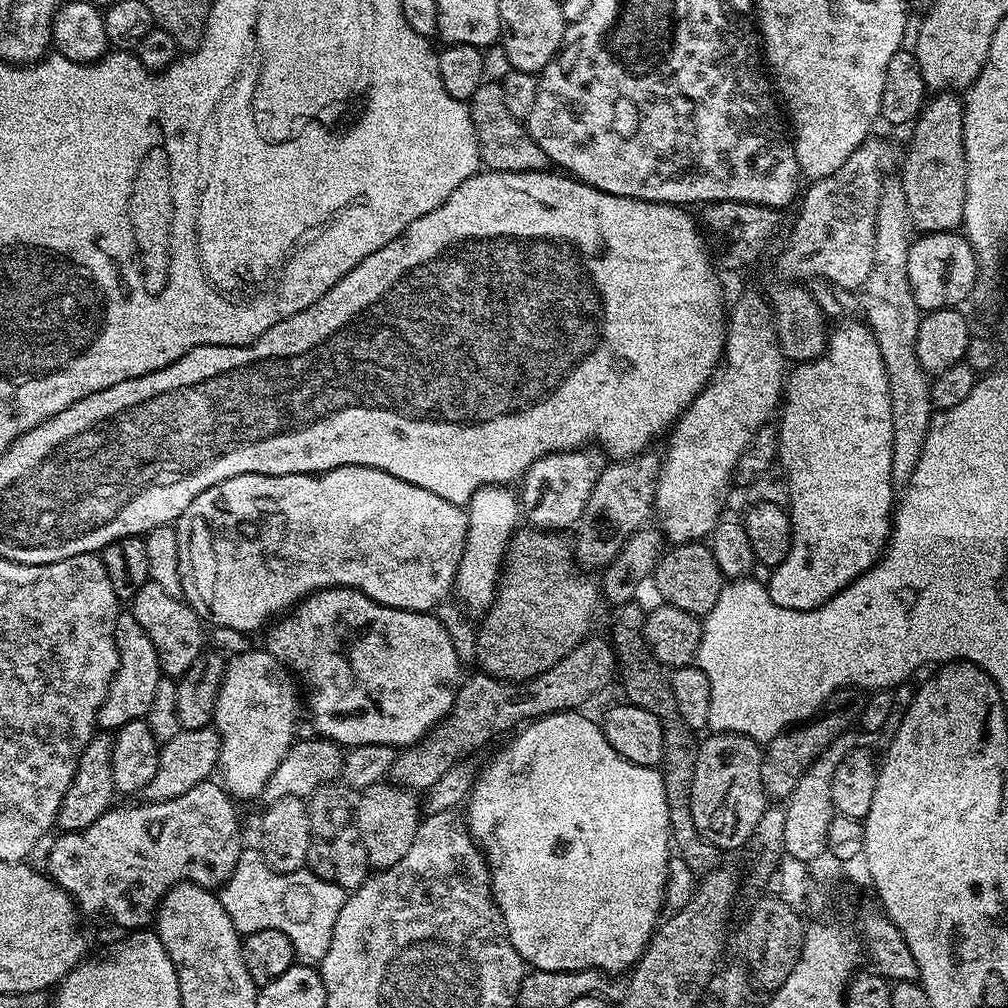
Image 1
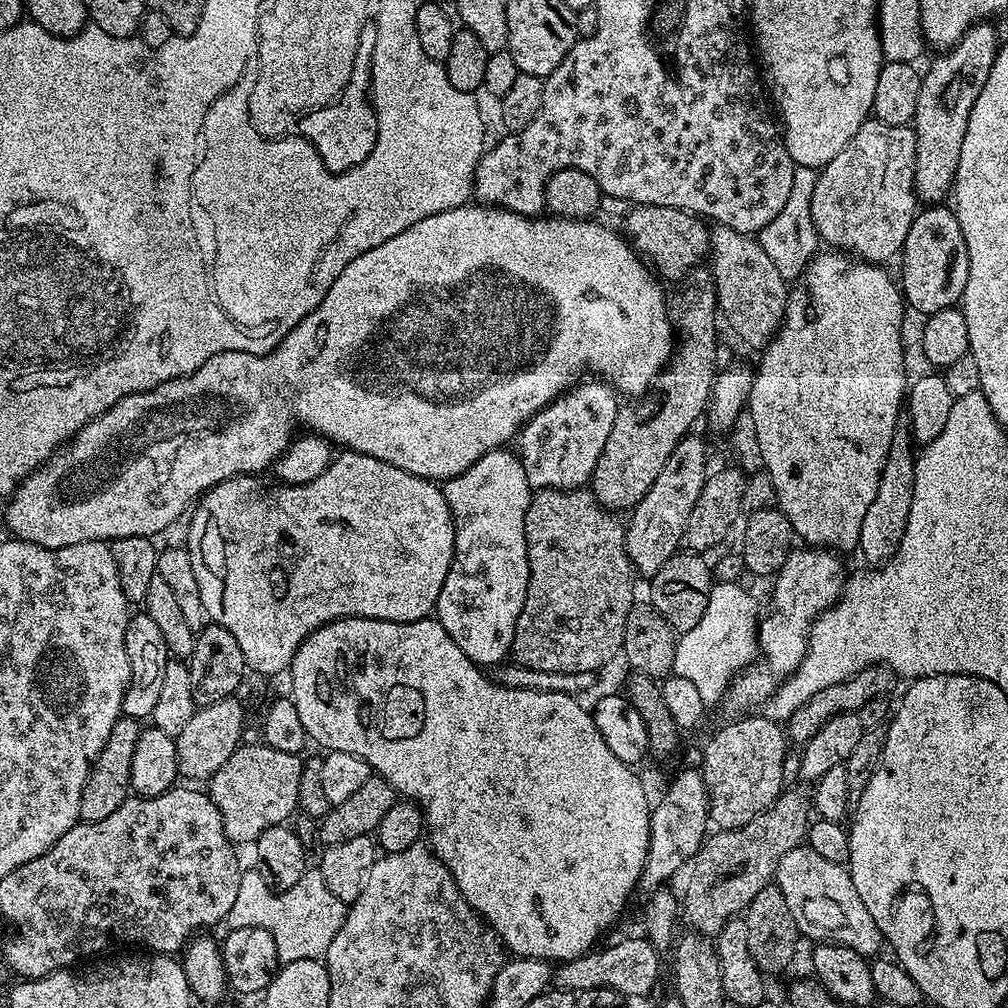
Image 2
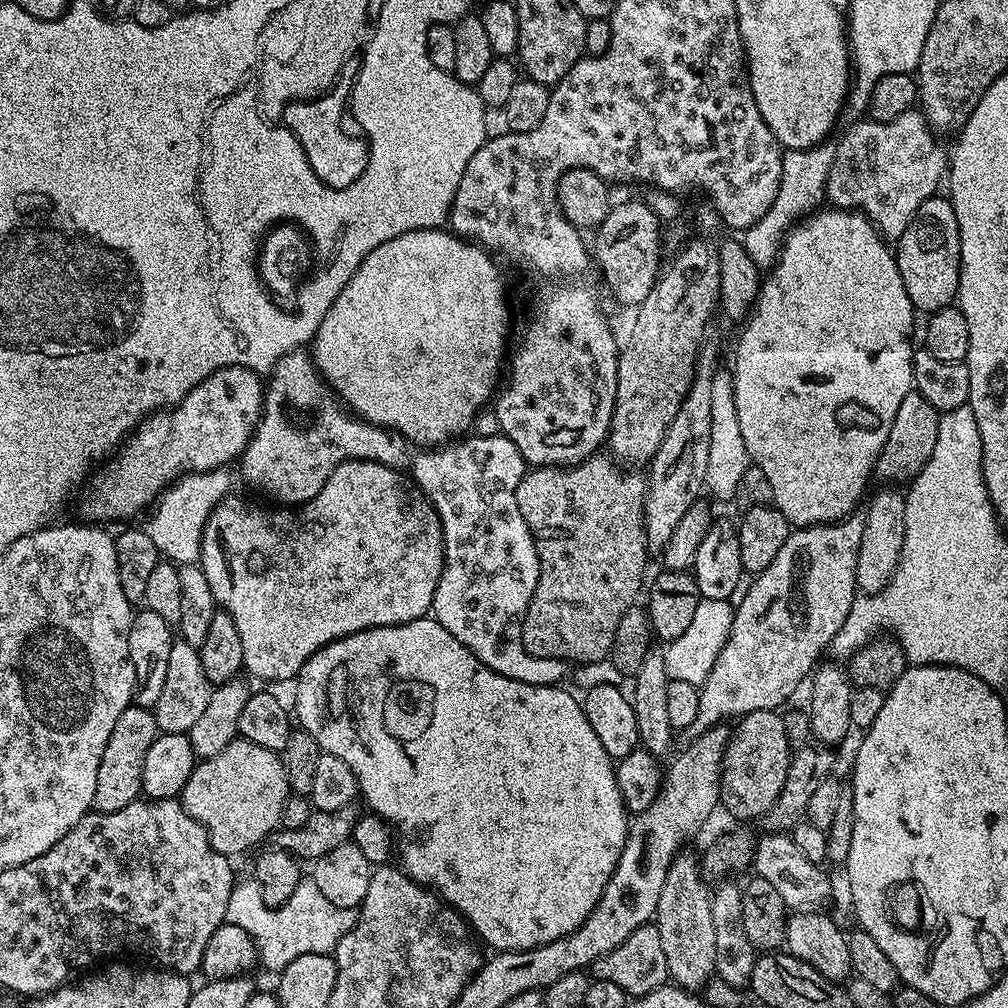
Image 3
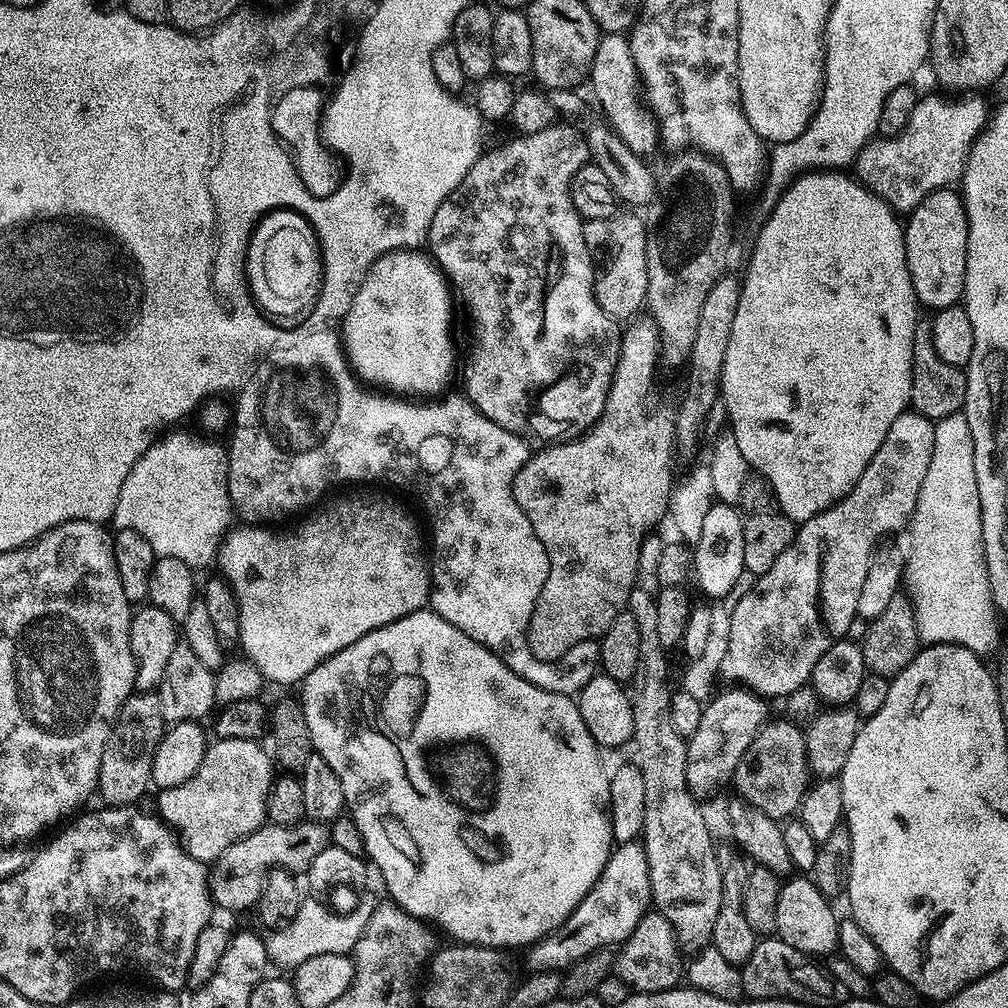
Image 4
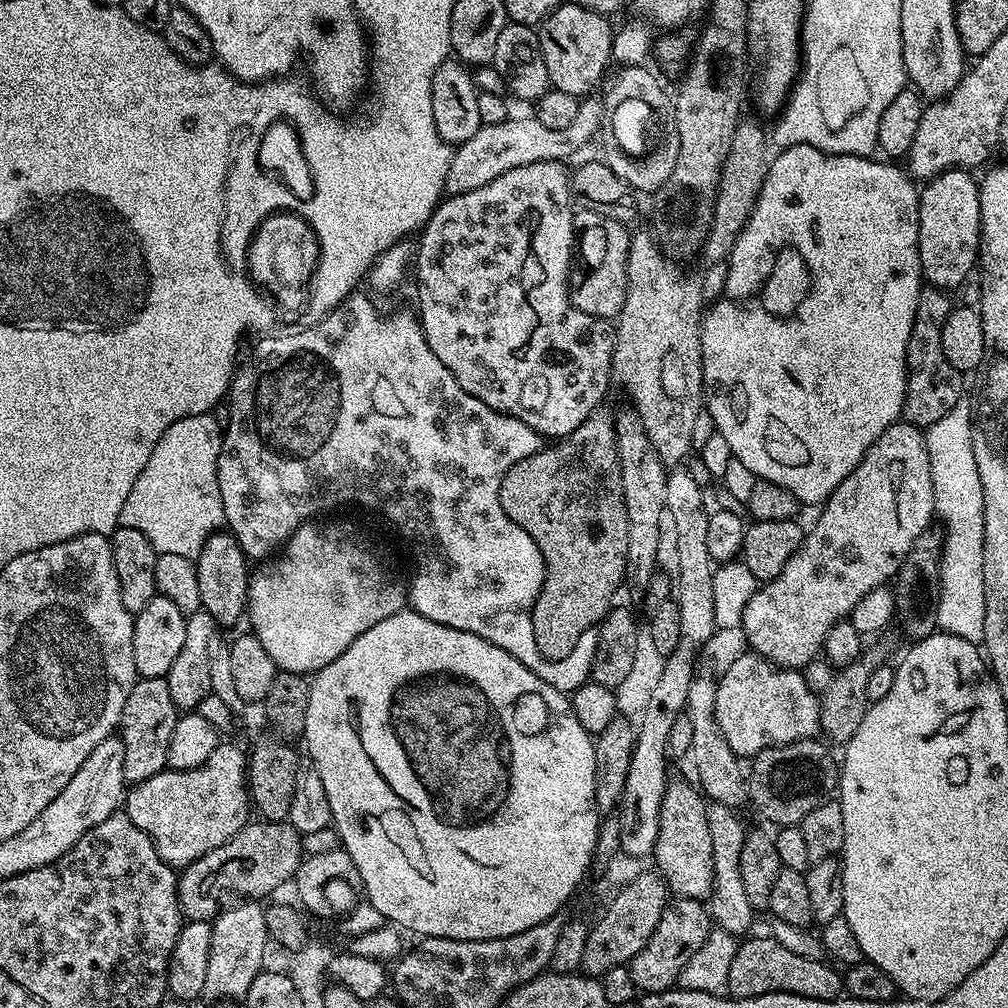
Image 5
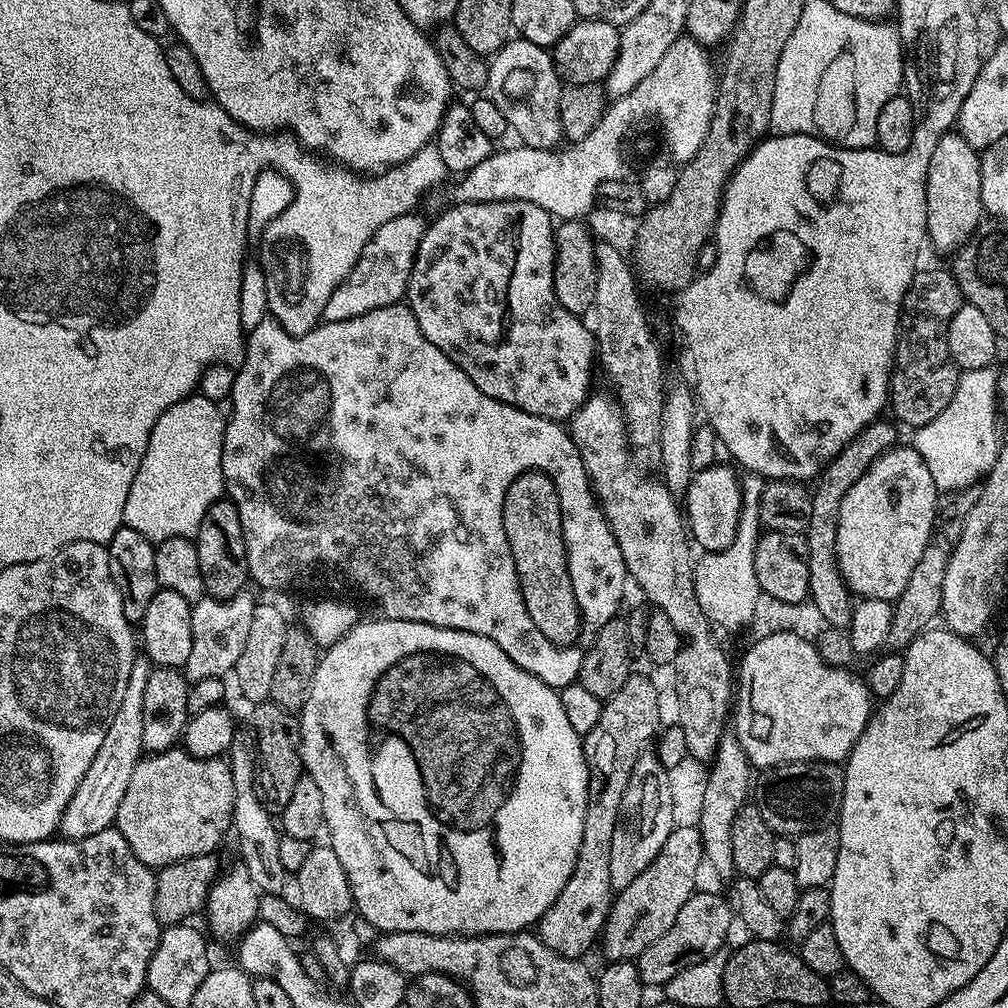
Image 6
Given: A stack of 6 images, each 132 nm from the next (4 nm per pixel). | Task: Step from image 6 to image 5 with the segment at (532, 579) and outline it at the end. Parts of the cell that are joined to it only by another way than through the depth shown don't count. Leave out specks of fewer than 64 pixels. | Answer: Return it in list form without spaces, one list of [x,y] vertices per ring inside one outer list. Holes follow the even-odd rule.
[[[597,411],[578,430],[553,444],[553,448],[541,447],[530,458],[522,458],[522,462],[514,462],[506,470],[500,483],[500,501],[508,517],[534,538],[536,552],[541,556],[542,579],[532,607],[534,642],[546,658],[561,660],[578,646],[578,638],[596,628],[614,607],[612,599],[628,570],[628,511],[616,453],[616,425],[611,415]]]

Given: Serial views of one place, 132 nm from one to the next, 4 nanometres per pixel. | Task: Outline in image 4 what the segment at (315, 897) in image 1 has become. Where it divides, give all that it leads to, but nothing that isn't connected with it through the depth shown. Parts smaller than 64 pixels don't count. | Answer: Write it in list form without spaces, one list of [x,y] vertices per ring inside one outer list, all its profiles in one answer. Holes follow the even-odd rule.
[[[363,891],[358,904],[348,914],[342,916],[332,912],[322,903],[314,900],[315,897],[305,897],[299,906],[299,912],[295,915],[289,927],[279,929],[267,937],[265,944],[269,959],[279,967],[295,968],[306,962],[309,958],[320,954],[342,953],[349,955],[354,949],[370,917],[374,914],[380,903],[380,898],[374,893]]]

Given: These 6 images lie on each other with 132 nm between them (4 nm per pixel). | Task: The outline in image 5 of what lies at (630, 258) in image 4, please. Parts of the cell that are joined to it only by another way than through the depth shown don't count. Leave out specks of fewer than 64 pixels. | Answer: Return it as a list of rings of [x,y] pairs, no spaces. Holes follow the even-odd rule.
[[[585,210],[577,211],[572,221],[578,241],[579,259],[581,256],[588,267],[580,285],[571,289],[572,305],[599,320],[611,321],[619,317],[628,293],[628,251],[632,241],[629,229],[614,218]]]

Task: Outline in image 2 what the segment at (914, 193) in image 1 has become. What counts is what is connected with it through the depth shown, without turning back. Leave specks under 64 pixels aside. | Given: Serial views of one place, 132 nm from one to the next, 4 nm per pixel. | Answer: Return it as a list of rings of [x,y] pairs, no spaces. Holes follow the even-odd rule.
[[[981,22],[968,28],[953,48],[941,51],[937,55],[940,57],[928,69],[923,69],[914,121],[914,182],[917,197],[925,205],[939,205],[943,201],[940,199],[953,191],[958,154],[962,154],[962,138],[966,138],[966,122],[970,122],[970,110],[974,110],[974,102],[978,102],[982,86],[986,86],[990,66],[994,66],[996,51],[1002,43],[994,25],[992,22]]]

